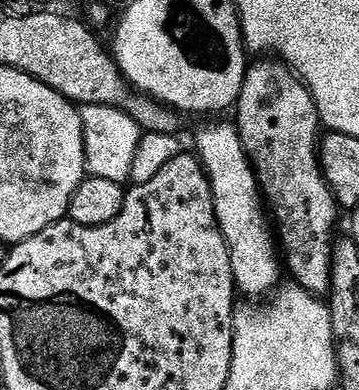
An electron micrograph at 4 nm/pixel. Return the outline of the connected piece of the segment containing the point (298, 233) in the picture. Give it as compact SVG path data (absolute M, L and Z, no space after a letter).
M262 57L254 62L247 66L244 85L240 89L240 97L236 104L236 112L238 111L236 126L246 150L246 157L258 177L258 186L262 189L265 206L272 212L276 235L284 252L284 267L285 270L286 267L290 270L289 278L308 293L322 297L330 289L332 253L336 242L334 230L338 227L340 208L334 199L330 184L326 182L322 162L318 160L320 146L318 106L314 104L314 98L306 84L285 63L274 57Z

